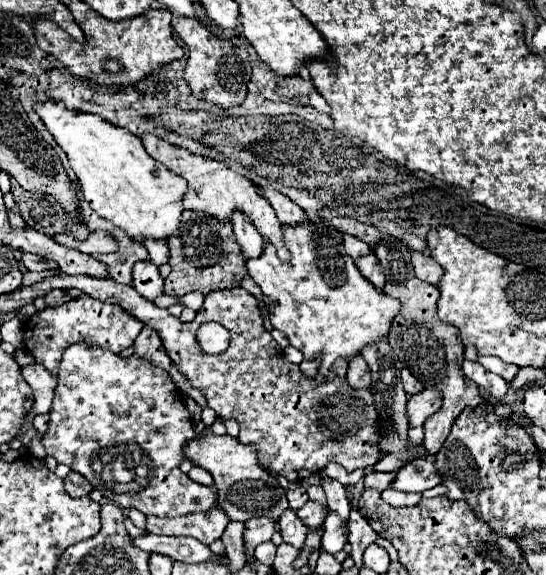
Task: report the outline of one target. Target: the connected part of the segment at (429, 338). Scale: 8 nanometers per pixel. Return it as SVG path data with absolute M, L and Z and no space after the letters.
M383 235L383 239L373 247L373 253L381 261L387 275L387 283L383 287L385 295L391 295L401 301L401 311L393 319L393 327L389 331L389 343L395 351L395 355L405 363L405 367L423 381L425 387L433 387L443 393L443 407L427 419L423 425L425 439L423 447L427 447L427 455L435 455L439 447L443 445L443 439L447 439L453 421L459 417L459 413L469 405L477 407L481 403L479 389L473 381L469 381L463 375L461 363L465 347L459 339L459 333L449 323L443 323L437 317L437 299L439 289L435 285L423 283L415 277L411 267L411 251L407 247L395 245L395 241L389 235Z

